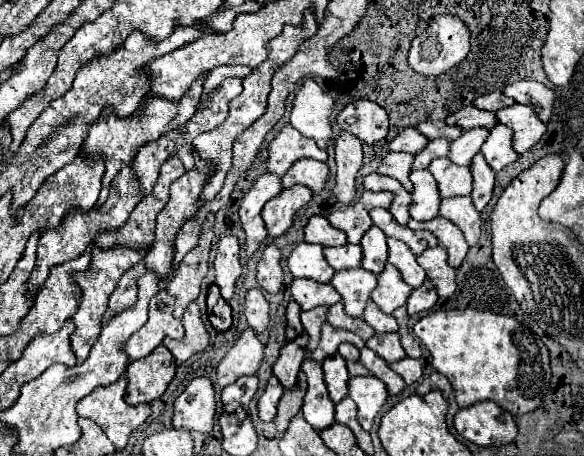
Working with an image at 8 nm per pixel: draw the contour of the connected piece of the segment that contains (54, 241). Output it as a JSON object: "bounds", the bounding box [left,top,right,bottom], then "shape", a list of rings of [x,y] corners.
{"bounds":[26,166,142,300],"shape":[[[124,166],[120,170],[120,174],[114,178],[112,182],[112,188],[110,188],[110,196],[108,200],[100,206],[100,208],[94,208],[86,214],[80,214],[76,210],[72,210],[72,214],[68,214],[68,218],[64,220],[64,224],[58,228],[58,230],[48,230],[40,236],[38,240],[38,258],[36,258],[36,266],[26,282],[26,288],[28,288],[28,298],[30,300],[36,300],[36,294],[38,294],[38,286],[44,284],[44,278],[48,278],[48,270],[56,264],[62,264],[62,262],[68,262],[68,260],[74,260],[74,258],[80,258],[80,254],[84,254],[84,250],[96,240],[96,236],[104,230],[104,232],[114,232],[118,230],[120,226],[124,226],[124,222],[128,220],[130,212],[134,210],[134,206],[142,200],[142,188],[136,180],[136,176],[132,174],[132,168],[130,166]]]}

